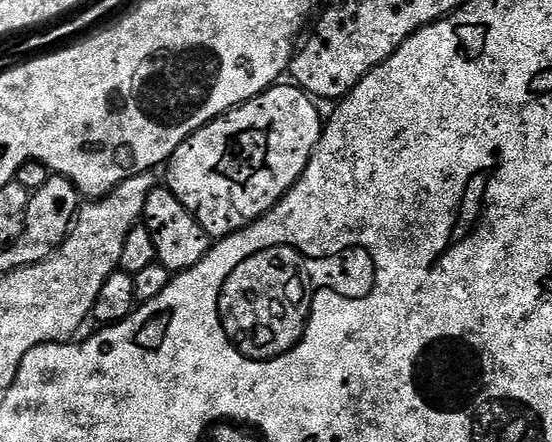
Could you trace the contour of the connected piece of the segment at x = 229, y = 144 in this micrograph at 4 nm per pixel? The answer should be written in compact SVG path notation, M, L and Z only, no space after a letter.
M276 84L236 110L214 118L193 132L193 136L186 138L166 163L166 189L171 190L181 204L185 204L197 224L201 224L201 228L205 228L213 240L228 238L270 212L303 175L317 148L319 137L323 135L325 123L319 118L316 99L294 84L283 85Z

